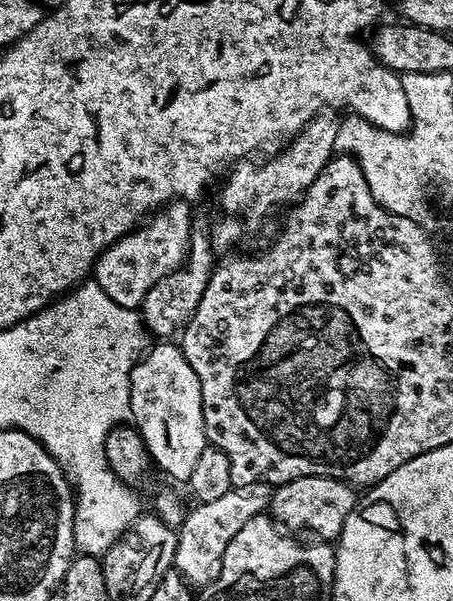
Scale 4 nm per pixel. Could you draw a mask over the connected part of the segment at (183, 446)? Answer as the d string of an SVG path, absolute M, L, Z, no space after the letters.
M158 342L155 346L147 347L141 353L130 375L130 414L129 419L137 429L146 444L147 454L150 456L153 467L159 468L166 476L174 480L189 482L192 478L192 469L200 454L208 446L206 431L204 430L204 402L200 394L200 378L196 378L196 370L188 366L188 358L184 358L181 347L174 342Z

